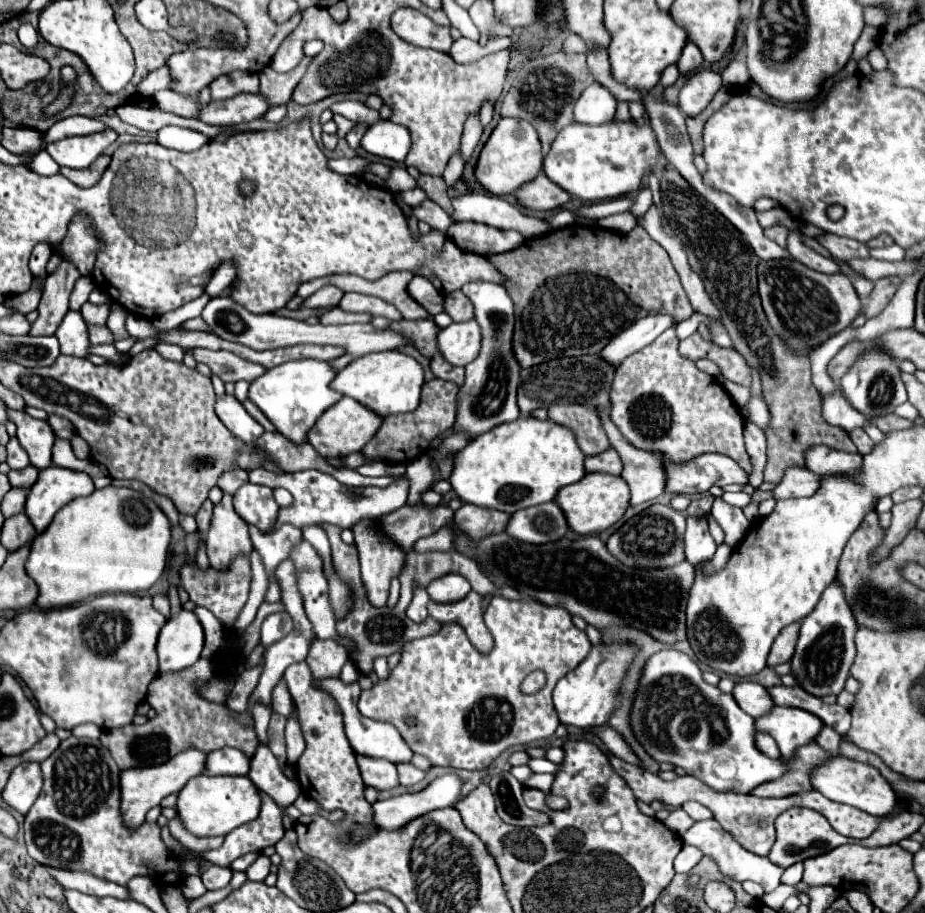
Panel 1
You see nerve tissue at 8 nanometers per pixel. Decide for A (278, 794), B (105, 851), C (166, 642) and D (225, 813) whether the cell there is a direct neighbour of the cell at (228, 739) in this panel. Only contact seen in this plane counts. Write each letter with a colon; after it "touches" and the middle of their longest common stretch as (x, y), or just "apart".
A: touches (255, 749)
B: touches (110, 753)
C: touches (181, 670)
D: apart

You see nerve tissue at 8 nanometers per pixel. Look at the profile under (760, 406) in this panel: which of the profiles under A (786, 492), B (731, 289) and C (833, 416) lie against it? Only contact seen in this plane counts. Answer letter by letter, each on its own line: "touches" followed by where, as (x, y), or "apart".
A: apart
B: touches (763, 394)
C: apart

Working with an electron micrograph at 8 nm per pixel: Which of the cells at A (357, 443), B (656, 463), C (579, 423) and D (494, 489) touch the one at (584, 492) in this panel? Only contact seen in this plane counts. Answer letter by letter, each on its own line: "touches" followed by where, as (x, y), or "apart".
A: apart
B: touches (628, 487)
C: apart
D: touches (568, 485)

